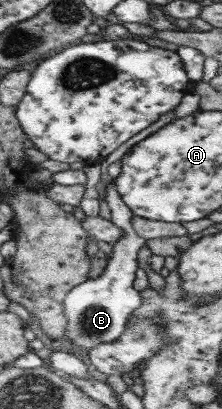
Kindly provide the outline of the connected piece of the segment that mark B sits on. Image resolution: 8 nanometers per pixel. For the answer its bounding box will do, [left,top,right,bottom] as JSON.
[65,182,148,354]

